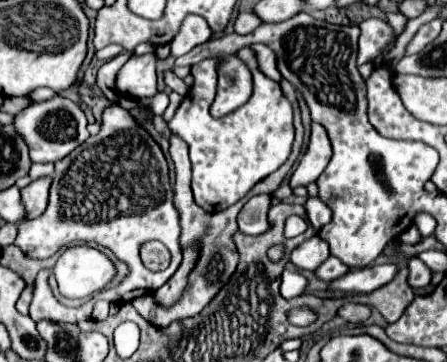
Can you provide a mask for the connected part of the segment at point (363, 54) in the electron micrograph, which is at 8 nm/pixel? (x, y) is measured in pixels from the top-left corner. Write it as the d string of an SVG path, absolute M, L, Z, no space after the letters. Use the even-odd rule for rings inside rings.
M366 19L360 23L358 39L358 65L372 61L390 43L392 29L382 19Z

